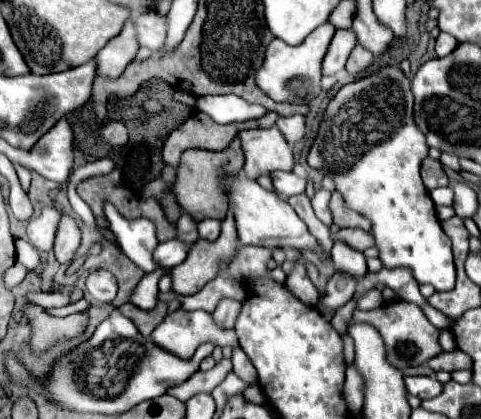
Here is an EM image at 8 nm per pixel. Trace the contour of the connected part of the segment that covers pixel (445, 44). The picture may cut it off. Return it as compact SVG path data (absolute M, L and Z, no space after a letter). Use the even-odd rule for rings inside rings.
M440 33L438 39L436 39L436 53L438 53L438 57L446 57L448 53L452 53L456 49L456 45L458 45L456 37L452 37L450 33Z

